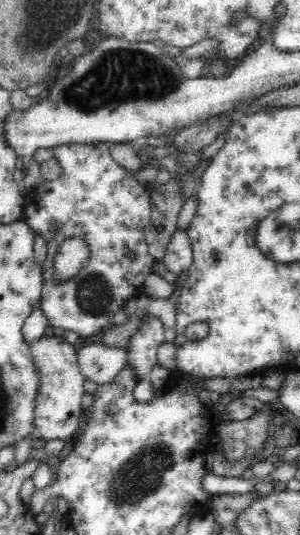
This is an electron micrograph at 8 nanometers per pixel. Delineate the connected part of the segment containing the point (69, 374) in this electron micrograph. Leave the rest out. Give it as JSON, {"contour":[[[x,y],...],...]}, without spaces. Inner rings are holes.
{"contour":[[[53,335],[51,338],[43,336],[37,340],[37,343],[30,344],[31,353],[34,357],[35,367],[39,376],[40,388],[36,399],[36,410],[34,413],[34,426],[37,438],[41,442],[54,439],[69,439],[75,429],[77,429],[77,419],[83,412],[81,408],[81,399],[85,395],[84,377],[78,368],[76,351],[73,345],[69,344],[63,338]]]}

